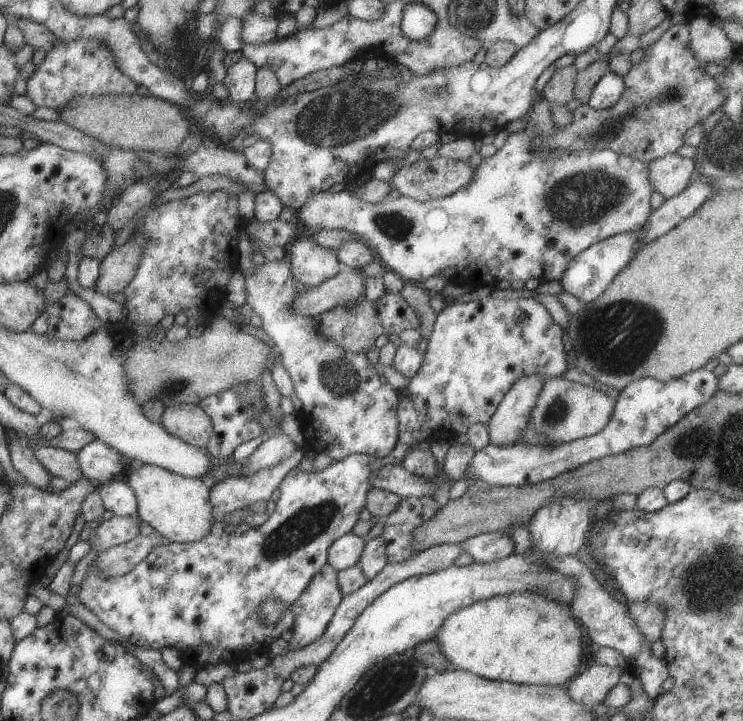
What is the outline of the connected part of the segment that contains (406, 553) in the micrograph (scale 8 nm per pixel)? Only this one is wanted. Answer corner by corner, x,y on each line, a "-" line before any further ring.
401,497
397,510
383,519
384,530
381,530
387,554
387,563
403,562
411,558
415,548
411,548
411,532
421,526
440,507
431,499
414,500
410,497

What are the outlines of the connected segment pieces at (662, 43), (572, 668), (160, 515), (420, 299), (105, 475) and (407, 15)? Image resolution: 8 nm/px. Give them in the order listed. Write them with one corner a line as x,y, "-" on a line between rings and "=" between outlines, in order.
689,23
671,25
658,40
644,50
637,66
622,76
626,86
619,100
603,110
579,105
573,112
571,124
557,129
551,136
539,138
537,150
603,150
631,156
649,163
663,155
673,154
683,145
683,134
699,124
707,114
717,110
723,100
723,88
712,76
705,74
705,64
697,62
689,48
=
513,592
472,602
449,614
434,640
454,668
495,681
565,686
581,664
580,626
567,605
533,592
=
146,464
135,468
135,470
131,469
129,476
125,477
126,483
131,487
136,498
137,517
141,522
149,524
153,530
156,530
159,536
167,538
170,543
186,543
197,542
209,534
214,521
211,518
210,486
205,479
185,477
169,472
157,465
=
404,281
404,287
400,290
401,297
413,309
413,312
419,318
419,327
417,328
421,338
431,336
431,329
437,316
437,313
429,306
431,293
428,292
421,284
413,281
=
97,439
76,452
79,470
85,479
105,484
122,477
129,460
115,448
=
406,4
403,8
400,28
409,40
425,41
435,26
435,14
423,4

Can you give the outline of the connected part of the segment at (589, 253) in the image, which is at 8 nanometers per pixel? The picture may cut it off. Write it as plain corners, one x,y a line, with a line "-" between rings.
639,229
635,232
616,234
581,250
579,254
571,258
567,268
563,270
561,278
557,280
562,290
583,303
595,300
611,284
613,277
633,258
641,232
643,230

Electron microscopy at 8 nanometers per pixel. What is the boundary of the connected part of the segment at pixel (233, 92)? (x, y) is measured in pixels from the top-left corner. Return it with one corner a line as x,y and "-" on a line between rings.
243,57
226,68
225,76
222,80
223,86
227,89
228,98
241,104
248,102
255,90
256,68
251,61

